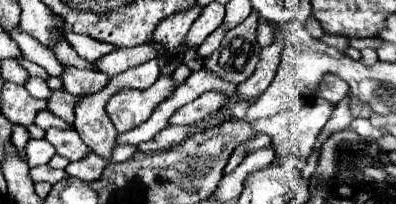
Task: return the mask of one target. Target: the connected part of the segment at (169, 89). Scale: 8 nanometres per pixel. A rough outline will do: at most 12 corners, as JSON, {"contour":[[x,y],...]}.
{"contour":[[164,74],[146,90],[124,88],[108,100],[120,134],[146,122],[176,82]]}

